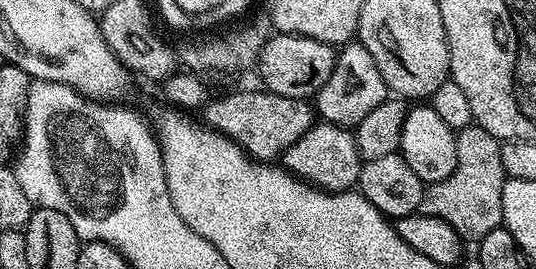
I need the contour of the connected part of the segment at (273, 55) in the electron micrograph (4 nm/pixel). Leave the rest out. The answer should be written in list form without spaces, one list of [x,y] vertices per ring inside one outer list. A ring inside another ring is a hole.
[[[288,32],[272,34],[264,44],[257,63],[257,71],[263,79],[262,87],[273,94],[281,94],[285,98],[307,100],[314,98],[329,82],[329,74],[333,74],[333,66],[337,52],[325,42],[317,42],[313,38],[294,36]]]

